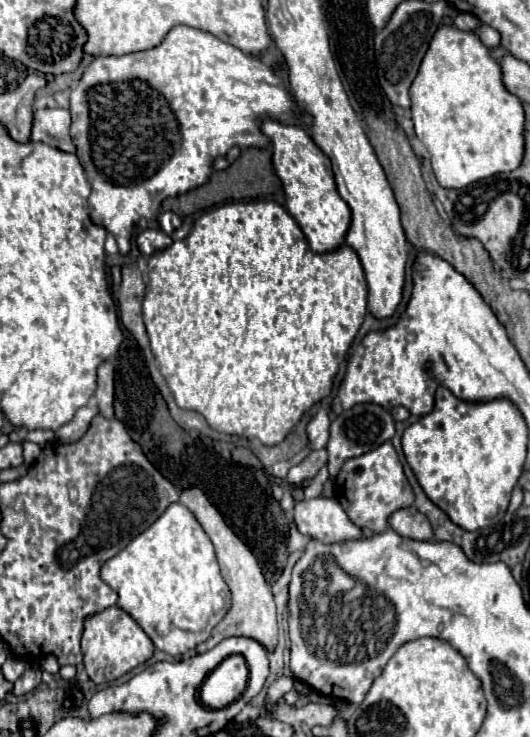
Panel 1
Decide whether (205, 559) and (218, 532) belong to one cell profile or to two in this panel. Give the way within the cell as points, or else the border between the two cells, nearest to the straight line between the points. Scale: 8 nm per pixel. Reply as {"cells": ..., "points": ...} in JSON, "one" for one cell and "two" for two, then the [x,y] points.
{"cells":"two","points":[[180,502],[195,515],[195,519],[199,521],[214,545],[221,575],[225,583],[227,583],[231,594],[232,605],[230,608]]}

